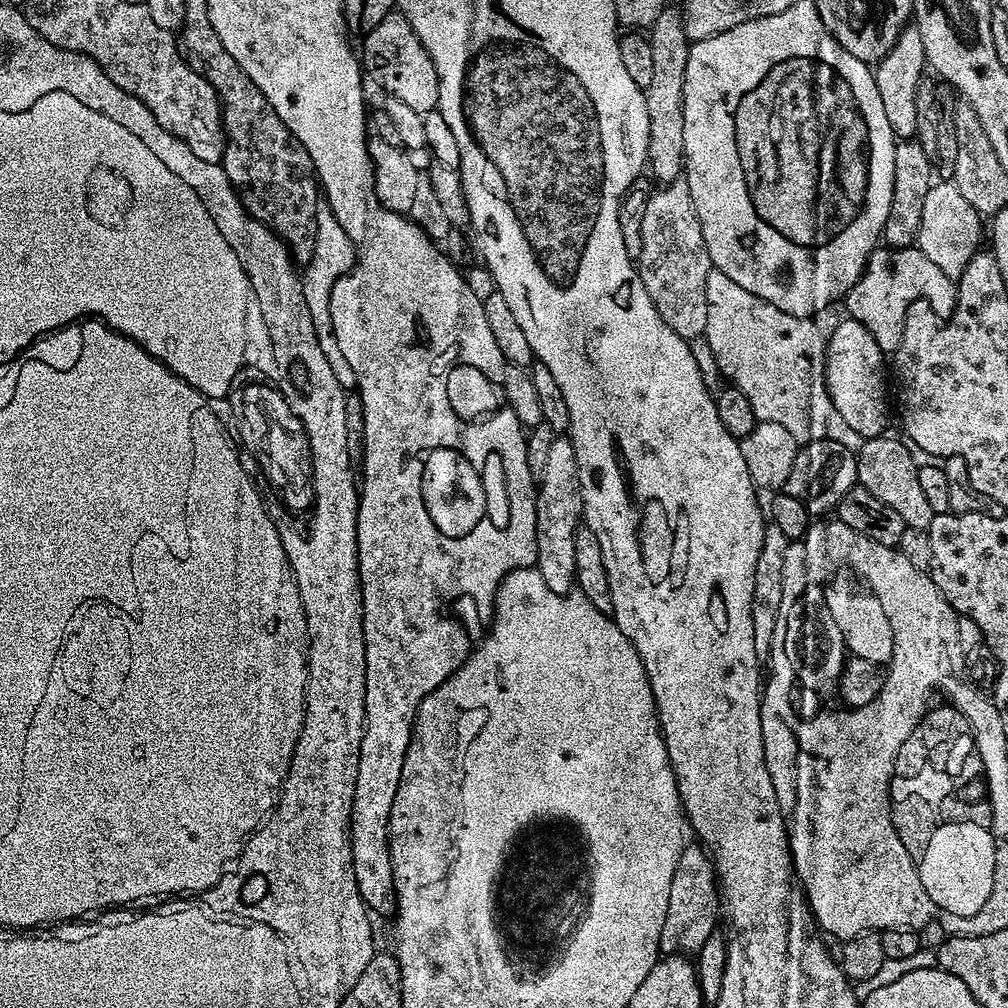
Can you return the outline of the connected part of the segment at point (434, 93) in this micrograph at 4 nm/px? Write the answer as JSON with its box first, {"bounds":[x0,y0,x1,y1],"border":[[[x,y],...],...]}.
{"bounds":[362,10,438,114],"border":[[[393,10],[362,37],[364,44],[364,56],[362,52],[362,68],[368,72],[385,88],[388,96],[398,98],[398,102],[410,106],[413,110],[418,110],[422,114],[425,112],[437,111],[438,102],[438,70],[434,70],[434,62],[430,54],[426,54],[426,46],[414,34],[414,26],[406,22],[406,18],[399,10]]]}

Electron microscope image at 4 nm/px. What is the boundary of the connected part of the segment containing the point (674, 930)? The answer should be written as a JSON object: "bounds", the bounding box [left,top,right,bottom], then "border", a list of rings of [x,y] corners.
{"bounds":[660,843,721,953],"border":[[[685,843],[678,858],[678,866],[674,866],[674,878],[670,878],[670,903],[666,905],[666,922],[662,922],[660,935],[661,953],[699,952],[706,938],[710,938],[710,934],[717,931],[721,916],[720,890],[712,858],[699,843]]]}

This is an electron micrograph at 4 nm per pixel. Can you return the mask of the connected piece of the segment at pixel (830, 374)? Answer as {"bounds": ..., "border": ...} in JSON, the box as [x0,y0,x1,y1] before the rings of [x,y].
{"bounds":[824,318,890,438],"border":[[[844,318],[844,321],[833,330],[832,336],[826,340],[828,349],[824,355],[824,377],[826,378],[826,386],[830,398],[834,402],[834,408],[838,410],[838,414],[842,414],[842,418],[846,418],[846,423],[854,430],[858,430],[858,434],[865,438],[873,436],[885,435],[888,424],[888,392],[890,396],[890,388],[884,385],[884,360],[886,354],[878,346],[878,342],[874,342],[874,334],[870,334],[870,330],[866,330],[864,324],[859,324],[857,320]]]}

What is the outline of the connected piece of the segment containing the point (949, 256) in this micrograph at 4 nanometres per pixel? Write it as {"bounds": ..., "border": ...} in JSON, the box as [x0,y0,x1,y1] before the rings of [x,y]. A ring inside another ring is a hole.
{"bounds":[915,182,986,281],"border":[[[954,182],[933,183],[930,194],[926,194],[926,202],[922,205],[922,226],[918,226],[918,238],[915,247],[920,249],[946,278],[959,281],[966,270],[970,258],[981,251],[986,240],[986,224],[978,210],[962,198],[962,190]]]}

